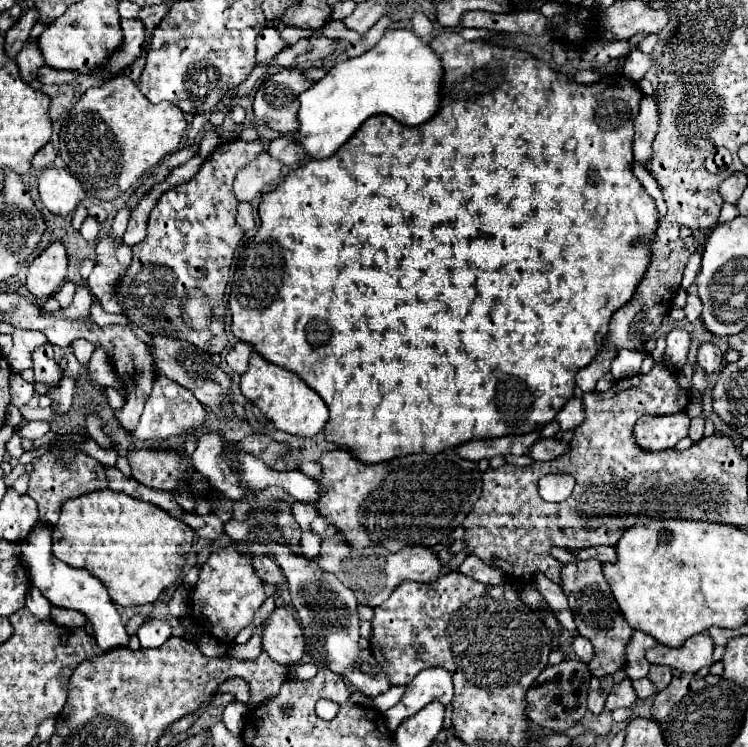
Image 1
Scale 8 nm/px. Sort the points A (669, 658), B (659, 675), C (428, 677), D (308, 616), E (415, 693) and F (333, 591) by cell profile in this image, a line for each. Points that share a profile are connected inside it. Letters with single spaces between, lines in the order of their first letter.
A
B
C E
D F

